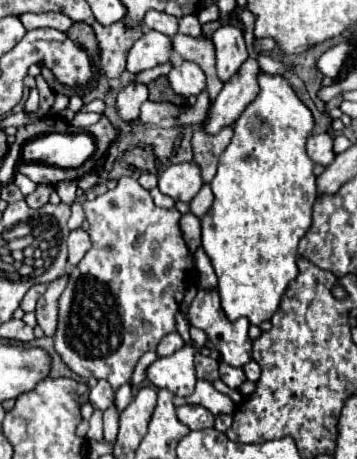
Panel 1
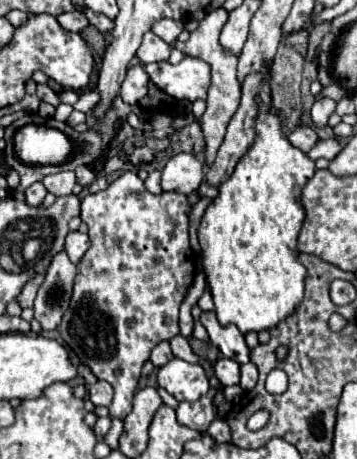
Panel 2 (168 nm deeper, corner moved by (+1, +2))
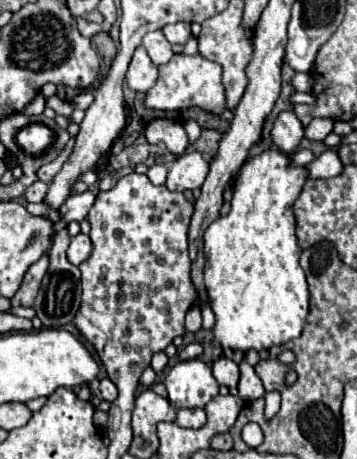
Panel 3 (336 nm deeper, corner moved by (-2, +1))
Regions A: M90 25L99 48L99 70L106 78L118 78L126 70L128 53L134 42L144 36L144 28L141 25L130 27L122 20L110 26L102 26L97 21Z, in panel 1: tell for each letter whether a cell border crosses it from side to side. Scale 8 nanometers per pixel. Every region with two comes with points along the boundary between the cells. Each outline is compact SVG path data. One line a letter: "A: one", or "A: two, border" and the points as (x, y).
A: one

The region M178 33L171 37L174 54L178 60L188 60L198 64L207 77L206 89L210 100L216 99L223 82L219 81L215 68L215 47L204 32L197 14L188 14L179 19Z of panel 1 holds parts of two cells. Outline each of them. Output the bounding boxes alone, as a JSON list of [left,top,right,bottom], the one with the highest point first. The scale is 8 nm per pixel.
[[179,14,209,39],[171,33,223,100]]

